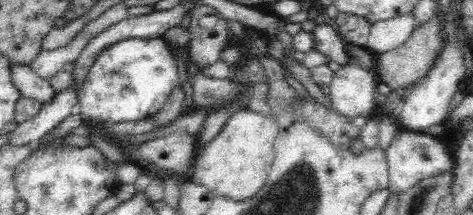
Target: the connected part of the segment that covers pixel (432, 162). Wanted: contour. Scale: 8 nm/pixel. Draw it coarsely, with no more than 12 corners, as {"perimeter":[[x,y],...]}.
{"perimeter":[[402,128],[385,152],[390,193],[450,171],[438,135]]}

